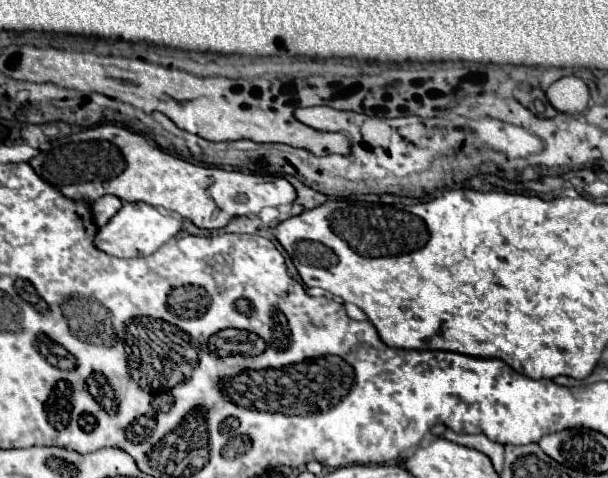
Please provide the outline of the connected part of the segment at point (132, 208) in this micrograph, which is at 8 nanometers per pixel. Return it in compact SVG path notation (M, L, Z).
M123 203L123 207L109 219L109 223L97 231L93 245L107 255L129 259L137 255L155 253L163 243L167 243L179 231L181 231L181 221L175 219L173 215L163 215L147 203Z

